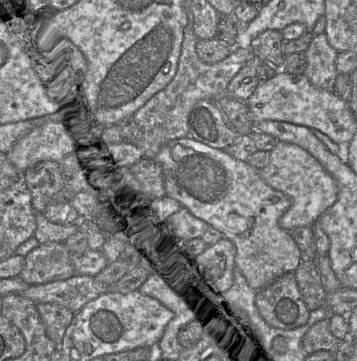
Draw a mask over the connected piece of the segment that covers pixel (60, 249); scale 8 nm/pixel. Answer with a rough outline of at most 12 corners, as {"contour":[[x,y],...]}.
{"contour":[[64,243],[40,244],[18,277],[30,286],[76,275]]}

